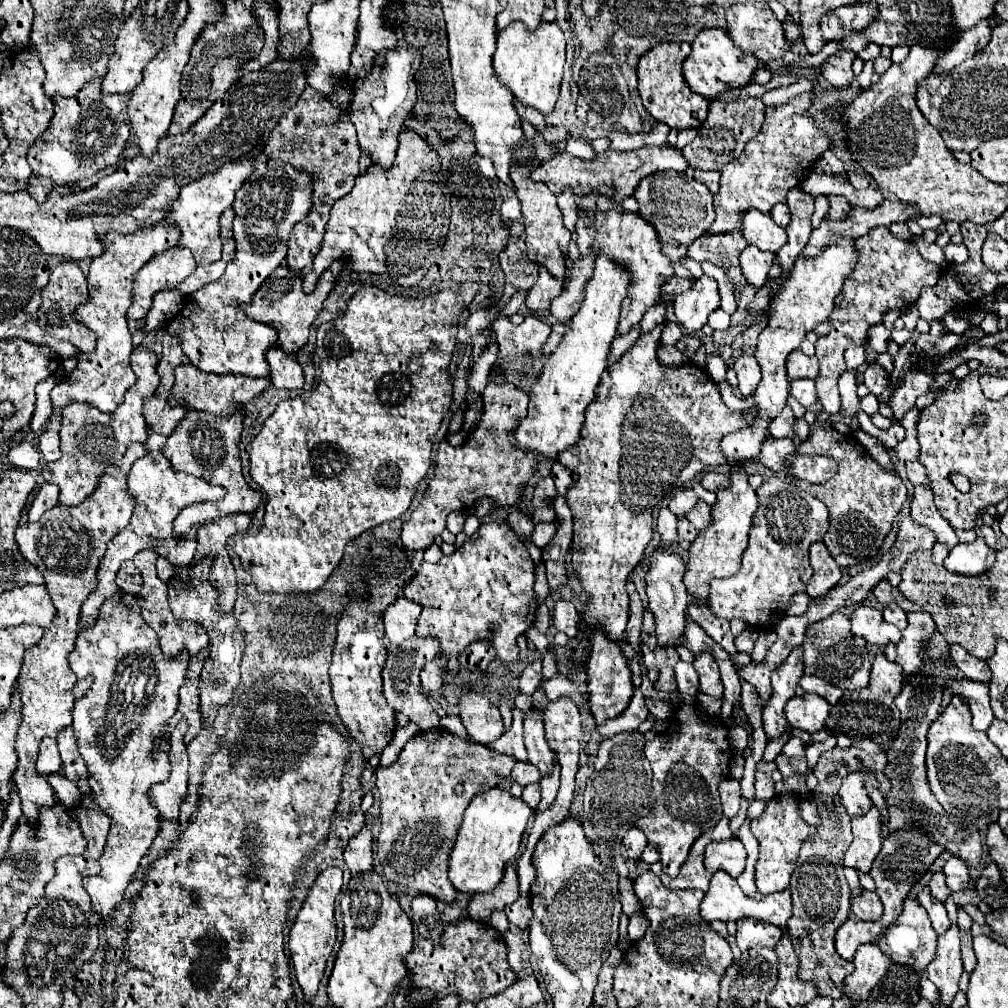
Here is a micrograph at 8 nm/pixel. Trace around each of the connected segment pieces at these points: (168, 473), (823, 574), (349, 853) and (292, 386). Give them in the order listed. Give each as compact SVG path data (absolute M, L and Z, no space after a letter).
M160 451L148 453L148 455L144 455L144 459L138 459L132 465L130 475L128 475L128 491L136 497L136 507L134 507L128 527L112 537L112 541L108 543L108 549L106 549L106 555L100 561L98 585L86 597L86 601L82 605L82 613L80 613L82 629L92 627L92 623L96 623L96 615L100 611L100 605L104 605L104 599L110 599L118 591L118 585L114 579L120 569L120 563L126 559L132 559L138 551L154 549L160 557L166 557L172 565L190 565L192 557L196 553L196 531L190 531L190 535L186 535L184 539L176 539L172 535L172 521L178 517L178 513L186 505L202 503L202 501L210 501L210 499L222 499L226 493L222 487L212 485L204 479L174 471L170 467L168 459L164 459L164 455L160 455Z
M822 541L812 543L810 547L810 565L814 569L814 575L808 583L806 593L810 597L826 595L842 577L842 569L836 565L836 561L830 557L826 545Z
M362 829L354 839L350 839L344 849L344 861L354 877L372 871L372 833L368 829Z
M272 347L266 353L266 361L270 365L270 371L272 371L270 377L272 377L272 385L276 389L286 389L286 391L302 389L304 373L294 355L288 355L282 349Z

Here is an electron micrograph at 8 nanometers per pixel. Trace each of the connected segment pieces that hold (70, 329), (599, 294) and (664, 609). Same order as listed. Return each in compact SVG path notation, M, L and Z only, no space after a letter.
M64 261L60 263L52 275L48 285L42 289L42 305L38 309L38 325L52 335L54 339L62 339L62 341L70 341L74 343L80 351L94 351L96 347L96 337L90 329L86 329L80 321L74 319L72 311L76 311L78 305L84 305L88 301L88 285L86 285L86 277L80 271L80 267L72 261Z
M598 255L594 275L586 287L586 297L580 311L572 317L570 331L564 335L558 349L542 367L538 381L528 393L528 415L520 419L514 431L516 445L520 449L532 451L550 461L558 461L560 451L574 447L576 439L580 439L584 411L594 399L594 389L606 369L610 343L616 337L620 303L626 297L628 281L628 271L624 267L612 263L606 255Z
M656 549L650 557L650 571L646 575L646 595L648 595L648 607L654 613L656 619L656 639L658 647L674 647L680 643L680 635L684 635L684 623L686 623L686 607L688 607L688 593L684 587L684 563L680 555L676 555L672 549Z

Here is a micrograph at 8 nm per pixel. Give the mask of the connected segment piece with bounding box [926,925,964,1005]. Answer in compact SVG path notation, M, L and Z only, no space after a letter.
M950 925L944 935L938 935L936 959L926 967L928 979L940 989L940 1001L950 1005L958 993L958 979L964 971L960 957L960 935L958 925Z

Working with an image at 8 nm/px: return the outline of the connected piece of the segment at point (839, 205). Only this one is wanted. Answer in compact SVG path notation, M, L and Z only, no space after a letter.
M826 195L826 197L828 197L828 203L830 203L826 219L844 221L850 215L850 211L852 211L852 205L848 203L848 199L840 197L840 195Z

